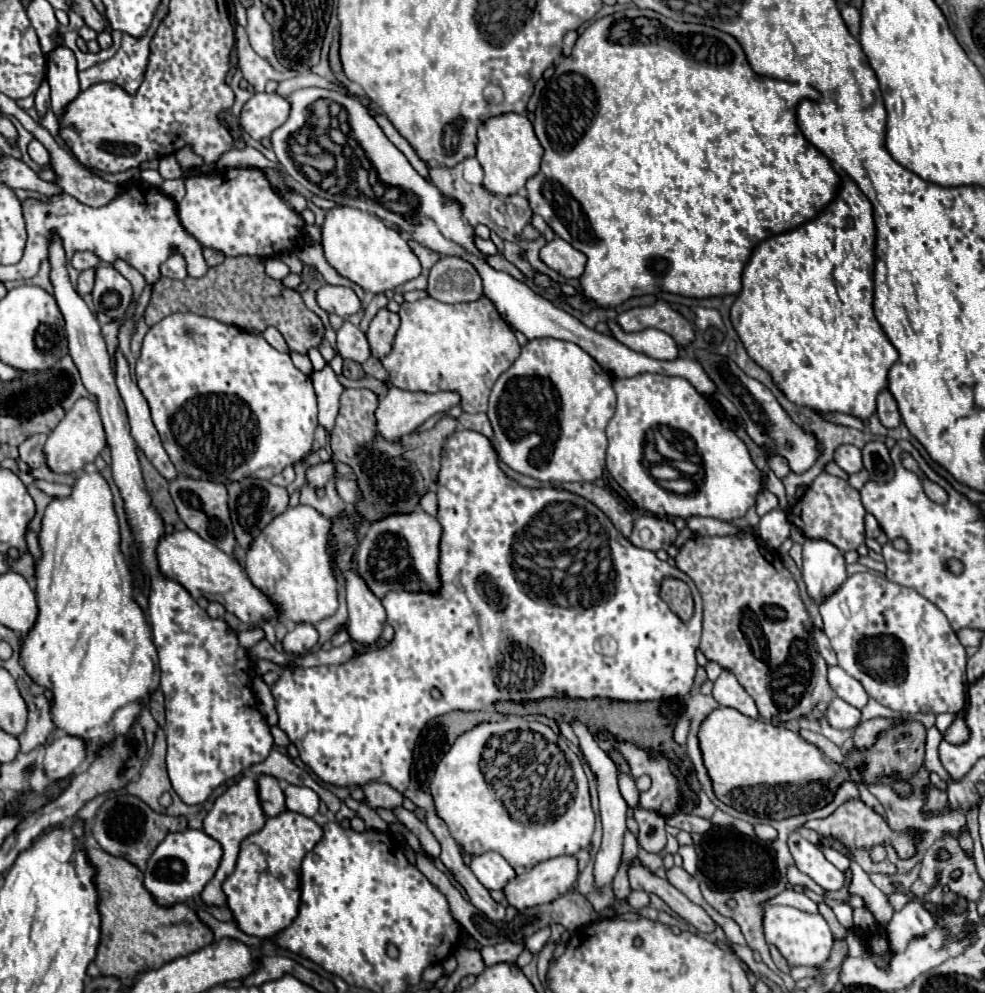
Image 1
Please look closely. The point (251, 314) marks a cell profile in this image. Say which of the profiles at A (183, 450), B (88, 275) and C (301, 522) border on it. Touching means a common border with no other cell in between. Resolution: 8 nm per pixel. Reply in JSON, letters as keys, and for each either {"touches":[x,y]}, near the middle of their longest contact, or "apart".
{"A":{"touches":[209,317]},"B":"apart","C":"apart"}

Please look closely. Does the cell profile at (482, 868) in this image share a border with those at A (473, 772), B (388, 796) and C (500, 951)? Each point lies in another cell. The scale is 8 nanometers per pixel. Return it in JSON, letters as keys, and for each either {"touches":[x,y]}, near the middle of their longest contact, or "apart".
{"A":{"touches":[498,854]},"B":"apart","C":"apart"}

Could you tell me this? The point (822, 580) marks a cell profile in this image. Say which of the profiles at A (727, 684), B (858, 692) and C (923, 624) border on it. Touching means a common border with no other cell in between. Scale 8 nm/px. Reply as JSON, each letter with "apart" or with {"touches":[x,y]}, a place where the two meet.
{"A":"apart","B":"apart","C":{"touches":[834,591]}}

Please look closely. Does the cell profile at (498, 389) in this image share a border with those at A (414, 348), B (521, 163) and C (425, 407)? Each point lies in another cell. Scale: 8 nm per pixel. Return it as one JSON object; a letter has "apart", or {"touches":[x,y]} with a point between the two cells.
{"A":{"touches":[498,377]},"B":"apart","C":"apart"}

